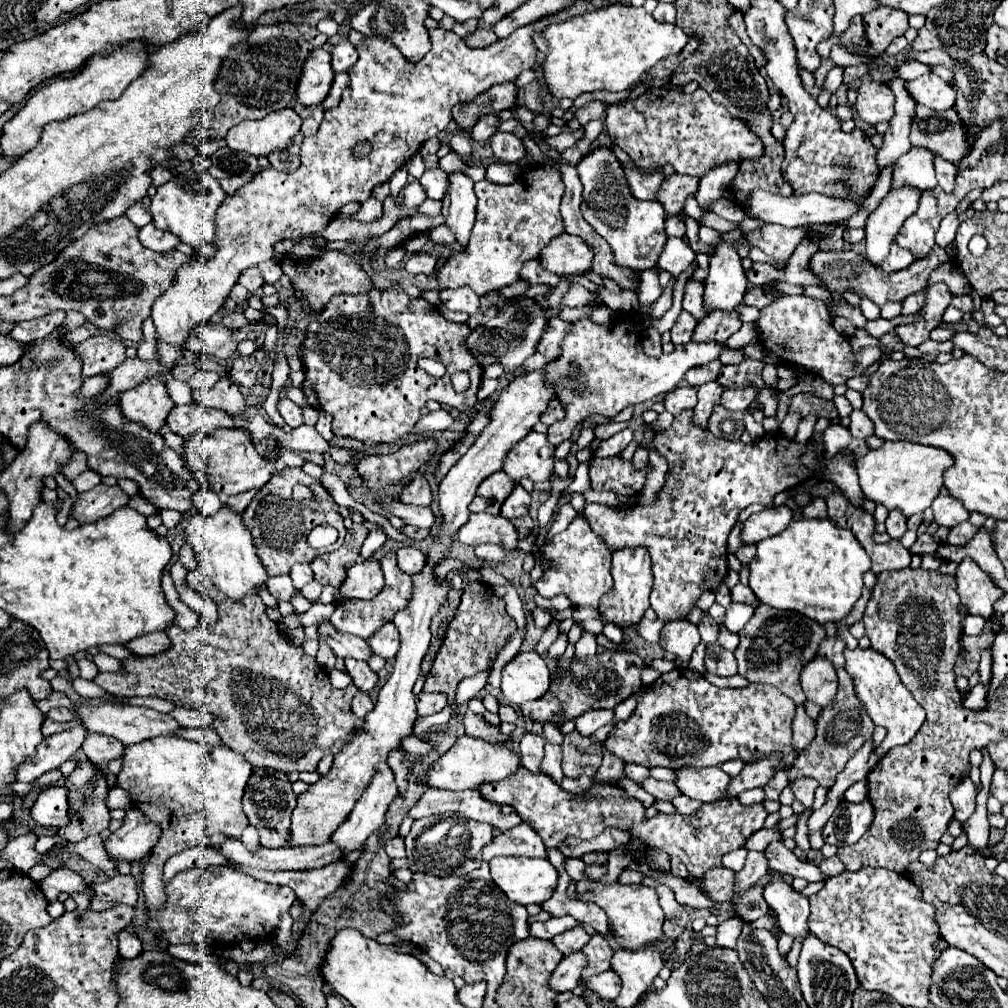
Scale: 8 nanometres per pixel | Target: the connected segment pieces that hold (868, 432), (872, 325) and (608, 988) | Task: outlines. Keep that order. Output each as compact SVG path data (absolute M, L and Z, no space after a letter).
M852 410L848 430L850 430L850 434L854 438L866 440L866 438L870 438L874 434L874 424L870 424L870 418L862 410Z
M878 318L878 320L872 320L872 322L866 322L864 330L868 336L872 338L882 338L884 334L888 334L892 328L894 328L894 320L884 320L884 318Z
M610 970L592 978L580 978L580 984L602 1000L614 1000L614 996L618 996L618 976Z

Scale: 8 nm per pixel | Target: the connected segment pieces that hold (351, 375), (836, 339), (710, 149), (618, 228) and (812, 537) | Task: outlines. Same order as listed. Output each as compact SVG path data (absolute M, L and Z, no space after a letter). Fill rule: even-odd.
M400 288L370 290L366 294L336 294L306 328L306 338L302 340L302 370L304 384L302 392L310 406L332 416L334 436L354 438L362 444L396 442L406 436L414 424L420 420L420 410L428 400L436 400L442 406L448 404L460 412L472 410L476 404L476 390L482 380L482 366L462 348L462 340L470 334L468 324L454 324L440 316L440 312L424 298L412 298ZM420 358L434 358L446 366L446 376L432 378L418 368ZM466 370L470 376L470 388L462 394L454 392L450 374Z
M782 296L760 310L758 328L760 340L766 350L774 352L782 362L798 364L816 372L830 386L844 384L848 378L862 374L876 362L876 350L872 350L872 346L860 350L858 354L852 352L850 338L834 330L832 316L828 314L822 300L808 296Z
M650 88L632 102L610 104L606 128L612 142L642 170L660 170L664 164L672 164L680 174L702 178L714 164L726 164L726 160L758 160L764 154L764 144L750 132L750 126L732 116L724 106L714 104L702 88L694 94Z
M596 148L578 162L578 178L584 184L582 192L582 218L610 244L614 254L614 264L628 270L648 270L654 268L662 248L668 240L664 234L664 208L658 202L642 202L630 196L626 188L626 178L622 178L622 164L608 148Z
M828 518L824 520L792 520L784 532L762 540L758 544L758 554L750 562L750 588L756 598L778 610L794 610L804 616L810 616L818 624L842 620L860 598L862 576L870 570L870 558L866 550L854 540L854 534L844 528L836 528Z

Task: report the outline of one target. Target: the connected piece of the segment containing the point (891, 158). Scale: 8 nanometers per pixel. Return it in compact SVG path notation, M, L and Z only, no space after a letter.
M890 78L886 82L886 86L896 96L896 114L890 120L888 132L882 136L884 138L882 146L876 150L878 172L882 172L884 168L896 164L896 160L912 148L908 132L910 132L910 116L914 116L916 106L914 106L914 100L910 100L910 96L906 96L904 84L906 82L898 80L898 78Z

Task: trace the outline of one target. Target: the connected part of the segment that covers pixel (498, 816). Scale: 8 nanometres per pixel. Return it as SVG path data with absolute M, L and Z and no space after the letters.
M426 790L420 800L408 810L408 818L418 820L432 814L444 814L444 812L456 812L468 820L486 822L500 830L510 830L518 824L522 824L520 818L508 818L500 812L498 804L490 804L488 800L482 800L478 792L466 790L466 792L438 792L438 790Z

